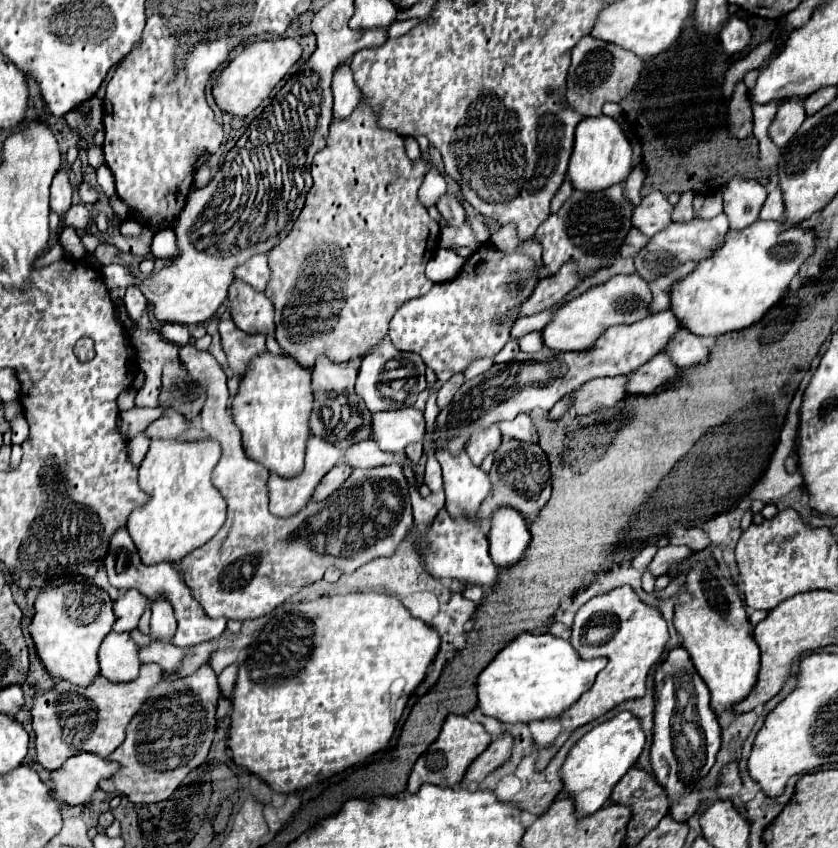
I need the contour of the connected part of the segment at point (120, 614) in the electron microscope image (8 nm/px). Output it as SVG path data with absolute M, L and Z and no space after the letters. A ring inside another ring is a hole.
M135 589L121 593L121 597L113 605L113 613L117 617L113 631L117 631L117 633L133 631L147 605L149 605L149 599L143 597L141 593L137 593Z

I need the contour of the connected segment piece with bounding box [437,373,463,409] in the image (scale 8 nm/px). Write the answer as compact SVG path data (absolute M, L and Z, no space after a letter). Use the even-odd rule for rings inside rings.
M455 373L455 375L439 389L439 393L437 393L437 407L443 409L443 407L453 399L455 391L457 391L461 385L463 385L463 375L461 375L461 373Z

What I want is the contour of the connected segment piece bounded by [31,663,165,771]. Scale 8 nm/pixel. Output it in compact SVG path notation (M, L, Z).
M141 665L141 673L135 681L113 683L105 677L97 677L89 687L79 687L67 681L59 681L53 689L37 693L33 701L33 731L37 735L37 761L49 769L59 769L69 757L77 753L97 753L101 757L111 755L125 739L129 721L139 713L141 705L149 697L149 691L163 681L163 669L159 665Z

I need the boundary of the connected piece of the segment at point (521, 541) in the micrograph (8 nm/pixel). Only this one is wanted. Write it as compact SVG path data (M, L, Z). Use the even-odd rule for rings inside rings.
M497 509L491 515L489 555L501 569L515 565L529 547L527 521L515 509Z

